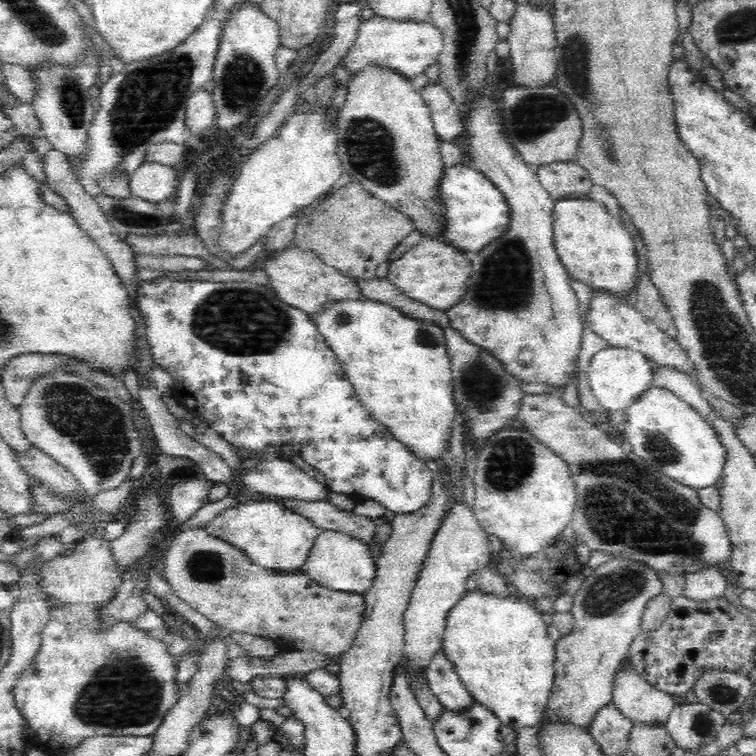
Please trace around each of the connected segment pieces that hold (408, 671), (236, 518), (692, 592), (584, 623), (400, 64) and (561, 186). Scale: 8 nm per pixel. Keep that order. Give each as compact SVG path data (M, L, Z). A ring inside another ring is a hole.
M402 659L400 667L401 676L404 676L412 696L416 697L416 704L424 710L424 716L432 723L433 728L435 722L442 718L445 710L433 695L427 679L426 667L420 667L420 664L414 664L410 659Z
M241 501L236 506L225 507L214 518L200 527L202 534L216 537L218 540L240 550L252 565L270 569L276 573L299 572L306 563L315 538L321 532L294 511L282 507L274 501Z
M700 567L687 572L684 595L696 600L724 597L728 578L724 567Z
M622 557L602 564L593 570L590 576L586 577L581 589L575 595L570 610L575 618L573 628L556 643L554 686L550 698L544 706L540 723L537 725L536 738L538 744L541 744L540 752L543 753L544 732L547 732L552 725L568 725L568 728L576 729L578 733L588 733L596 715L604 706L612 703L614 670L617 669L618 663L625 658L626 651L629 651L632 638L641 630L640 620L646 604L662 590L661 579L654 569L643 563Z
M377 17L362 22L356 30L357 34L350 43L349 50L338 58L337 66L342 66L348 72L348 83L352 84L364 70L390 70L400 74L405 81L411 82L419 74L425 74L432 64L439 63L443 50L443 37L431 23L418 25L416 23L386 21Z
M575 160L539 165L536 174L541 186L555 201L581 199L593 186L588 172Z

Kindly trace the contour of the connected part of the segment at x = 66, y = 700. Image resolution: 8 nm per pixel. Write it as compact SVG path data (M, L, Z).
M118 588L112 596L96 602L62 602L62 606L48 606L45 624L41 628L38 655L14 689L17 709L26 717L29 728L42 750L64 754L82 738L92 734L104 736L150 737L164 724L164 719L179 704L181 687L176 683L178 662L170 646L158 632L140 627L135 619L107 618L107 610L114 604Z

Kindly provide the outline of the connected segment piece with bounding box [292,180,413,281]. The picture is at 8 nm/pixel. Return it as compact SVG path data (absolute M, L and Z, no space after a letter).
M350 180L310 214L299 214L292 243L294 249L312 253L317 260L345 277L370 281L376 278L378 264L386 261L392 250L412 231L412 221L408 217L372 197L356 180Z

